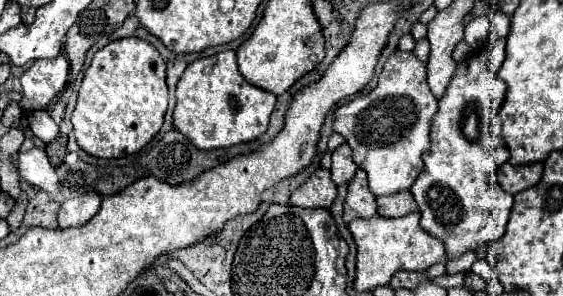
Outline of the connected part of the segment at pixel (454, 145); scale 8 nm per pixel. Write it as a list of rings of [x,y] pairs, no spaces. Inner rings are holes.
[[[496,41],[482,55],[474,53],[458,65],[446,95],[438,103],[438,113],[430,123],[430,149],[424,153],[424,169],[414,187],[410,187],[414,201],[420,207],[420,227],[438,237],[446,245],[446,257],[456,259],[466,251],[497,241],[504,235],[514,197],[490,183],[496,167],[508,161],[502,137],[492,137],[488,131],[490,119],[502,105],[506,83],[496,77],[496,65],[504,61],[506,41]],[[492,59],[494,69],[488,67]],[[466,125],[474,125],[476,133],[464,133]]]

